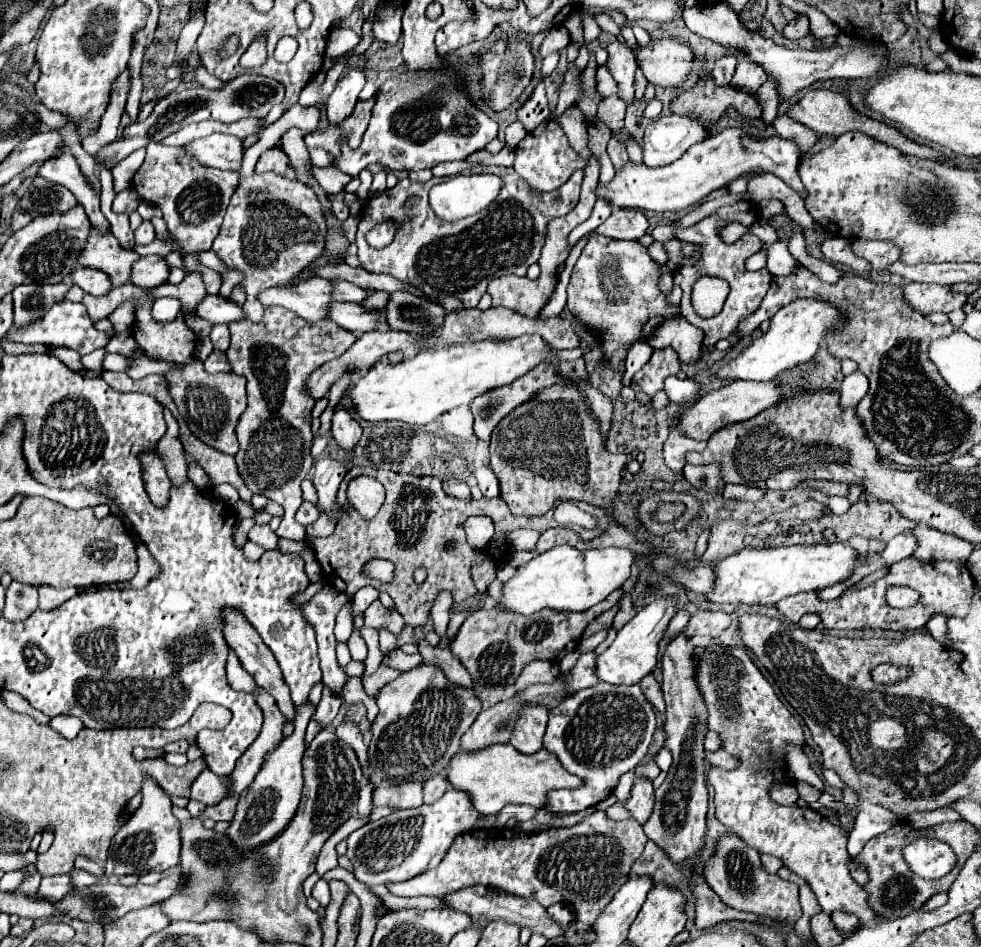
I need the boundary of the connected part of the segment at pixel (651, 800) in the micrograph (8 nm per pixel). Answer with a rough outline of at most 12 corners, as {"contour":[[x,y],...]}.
{"contour":[[637,777],[625,807],[643,825],[655,805],[651,781]]}

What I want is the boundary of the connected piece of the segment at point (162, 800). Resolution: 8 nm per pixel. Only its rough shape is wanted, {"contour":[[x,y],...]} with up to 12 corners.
{"contour":[[151,779],[111,841],[107,877],[181,863],[181,823]]}

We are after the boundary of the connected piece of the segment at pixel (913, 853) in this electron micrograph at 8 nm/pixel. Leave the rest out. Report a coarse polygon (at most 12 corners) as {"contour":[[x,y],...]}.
{"contour":[[913,841],[903,855],[911,871],[939,879],[955,867],[943,841]]}

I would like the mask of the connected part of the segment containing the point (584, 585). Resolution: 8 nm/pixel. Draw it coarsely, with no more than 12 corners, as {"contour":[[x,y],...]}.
{"contour":[[553,547],[503,583],[499,611],[585,611],[631,575],[629,549]]}

